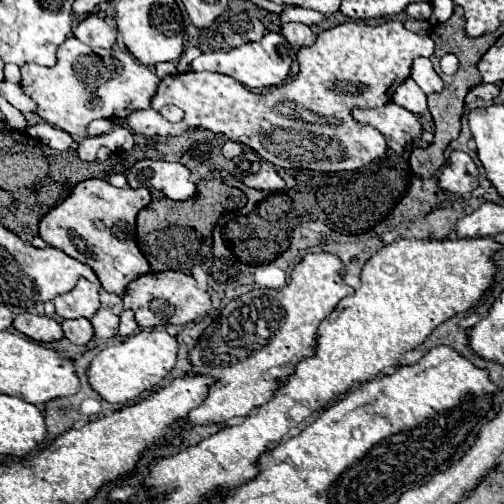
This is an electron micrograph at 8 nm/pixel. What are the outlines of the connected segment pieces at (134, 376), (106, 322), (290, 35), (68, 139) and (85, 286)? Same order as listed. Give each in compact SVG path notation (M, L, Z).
M140 330L116 346L104 348L86 368L90 388L110 404L124 404L138 398L144 390L154 388L176 364L178 342L164 330Z
M100 308L92 318L92 328L94 328L94 334L98 338L112 338L118 334L118 316L114 312L108 312L106 308Z
M294 22L286 24L282 28L282 34L296 48L300 48L300 46L312 46L316 42L316 36L312 34L312 30L306 24L294 24Z
M38 122L38 124L32 124L26 128L26 132L40 140L42 144L50 146L50 148L56 148L56 150L66 150L68 146L72 146L72 136L68 136L68 132L64 132L62 128L56 128L52 124L46 124L46 122Z
M80 278L78 284L66 292L54 298L54 306L56 306L56 314L62 318L90 318L98 308L100 308L100 300L98 300L98 284L92 284L86 278Z

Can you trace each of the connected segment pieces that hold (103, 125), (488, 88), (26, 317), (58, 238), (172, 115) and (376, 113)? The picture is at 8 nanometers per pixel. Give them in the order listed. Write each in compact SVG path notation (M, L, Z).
M94 120L90 126L88 126L88 134L90 136L100 136L100 134L106 134L110 128L114 128L116 124L126 124L126 120Z
M478 84L472 88L472 92L478 96L478 98L484 98L484 100L494 100L498 96L498 86L496 84Z
M24 312L24 314L18 314L12 322L12 326L22 332L24 336L36 340L36 342L56 342L60 340L64 334L62 334L62 328L56 320L48 318L48 316L38 316L38 314L30 314L30 312Z
M84 180L80 182L72 194L58 204L54 210L50 210L42 220L40 220L40 236L44 242L48 242L52 248L62 250L64 254L76 258L78 262L90 266L94 274L98 276L102 288L110 294L122 296L126 286L136 280L142 274L148 274L152 268L144 254L140 252L136 244L136 214L150 204L150 192L146 188L114 188L106 180Z
M166 105L161 109L161 115L170 122L180 122L184 118L184 112L174 105Z
M388 102L384 108L356 112L356 120L364 120L364 124L378 128L384 134L388 148L396 154L402 154L404 148L410 142L416 142L422 134L418 118L394 102Z

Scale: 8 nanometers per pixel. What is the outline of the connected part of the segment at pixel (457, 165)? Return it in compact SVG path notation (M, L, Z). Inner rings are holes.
M454 150L448 158L446 168L442 168L438 176L438 186L444 192L454 196L468 196L474 188L478 188L478 166L474 164L472 156L460 150Z

